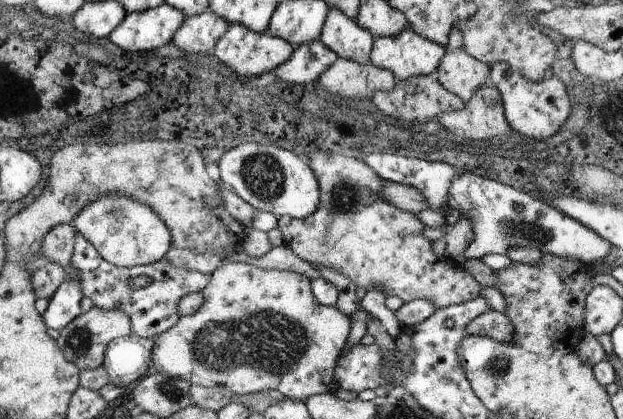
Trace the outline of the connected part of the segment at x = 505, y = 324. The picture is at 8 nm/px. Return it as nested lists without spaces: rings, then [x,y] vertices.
[[[485,310],[472,320],[464,330],[471,338],[489,338],[502,343],[511,343],[516,336],[512,320],[496,310]]]

